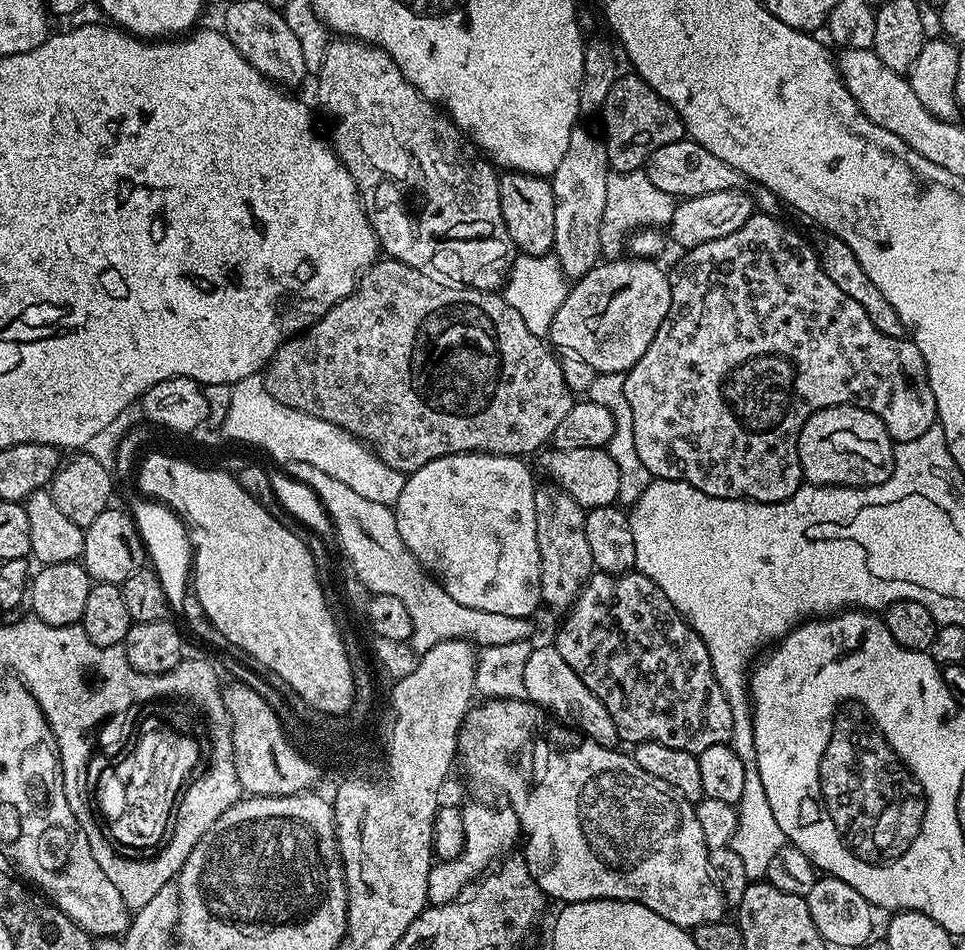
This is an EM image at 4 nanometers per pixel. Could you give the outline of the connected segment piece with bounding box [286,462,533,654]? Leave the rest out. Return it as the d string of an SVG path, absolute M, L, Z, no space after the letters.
M290 462L286 465L286 472L298 482L313 488L332 520L335 542L340 543L345 558L352 563L357 578L369 588L369 593L402 598L406 610L410 610L410 647L416 654L426 653L438 646L438 642L447 640L467 640L476 646L499 646L533 639L533 621L527 616L510 618L506 614L486 614L486 610L470 610L470 606L454 602L444 587L420 567L414 554L410 554L402 542L402 534L398 534L396 513L389 505L361 498L350 486L338 482L338 478L330 478L330 474L306 462Z

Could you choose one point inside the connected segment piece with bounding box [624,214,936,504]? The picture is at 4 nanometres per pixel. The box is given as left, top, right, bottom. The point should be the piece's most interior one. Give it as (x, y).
(757, 339)

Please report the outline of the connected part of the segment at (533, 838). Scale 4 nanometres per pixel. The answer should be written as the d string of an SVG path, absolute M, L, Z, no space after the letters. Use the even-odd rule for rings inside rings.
M600 744L590 746L588 756L570 758L570 762L568 762L570 768L566 772L568 782L566 782L566 788L564 788L566 792L562 792L562 794L556 792L552 796L548 794L546 796L548 804L544 804L544 800L542 800L538 804L532 804L532 808L524 808L522 823L520 823L522 848L524 844L522 855L524 861L528 864L534 882L538 882L538 886L543 890L545 897L552 899L553 896L554 899L560 900L559 902L629 900L654 910L654 914L662 914L662 918L666 918L666 922L674 922L674 926L689 930L702 926L706 922L718 922L725 919L724 895L720 893L720 887L712 877L710 862L708 861L708 847L706 846L706 838L702 838L702 826L698 823L696 804L687 800L682 794L678 794L678 790L674 790L674 786L666 786L666 782L662 782L662 778L654 778L654 774L646 774L646 770L642 770L642 766L634 763L627 751L620 751L616 748L604 748Z

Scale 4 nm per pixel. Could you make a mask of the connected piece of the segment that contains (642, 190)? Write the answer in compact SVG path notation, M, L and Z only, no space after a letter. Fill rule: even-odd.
M636 169L630 172L611 171L606 184L606 205L602 216L600 235L601 255L605 259L617 259L629 234L646 228L664 228L673 220L676 208L675 197L650 182L647 171Z

